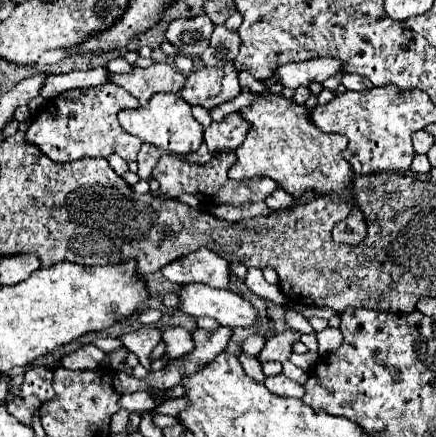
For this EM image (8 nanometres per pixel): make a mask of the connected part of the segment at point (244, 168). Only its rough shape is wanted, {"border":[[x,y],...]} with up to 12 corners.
{"border":[[262,91],[230,179],[352,197],[346,137]]}

